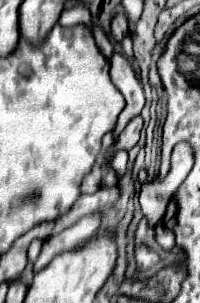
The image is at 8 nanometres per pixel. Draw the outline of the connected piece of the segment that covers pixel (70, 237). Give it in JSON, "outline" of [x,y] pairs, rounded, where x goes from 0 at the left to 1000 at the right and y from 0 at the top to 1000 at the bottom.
{"outline":[[[445,710],[445,716],[415,716],[405,729],[385,729],[365,749],[305,762],[295,776],[265,776],[245,782],[225,802],[215,802],[215,822],[205,822],[205,842],[195,855],[175,861],[175,894],[215,888],[265,848],[285,848],[295,835],[325,835],[325,828],[365,828],[405,809],[425,809],[465,769],[485,762],[505,736],[505,710]]]}

